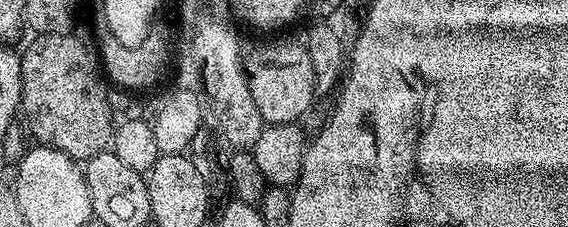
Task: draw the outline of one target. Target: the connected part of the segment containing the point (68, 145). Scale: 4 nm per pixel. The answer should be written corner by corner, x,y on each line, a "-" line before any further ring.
71,32
64,34
42,34
33,36
33,41
29,43
25,49
22,49
20,66
22,67
22,95
20,96
20,107
23,116
26,118
27,124
30,126
30,133
33,138
36,137
41,146
49,149
57,149
62,151
66,156
71,157
77,163
87,163
91,157
105,152
113,144
114,141
114,114
107,102
107,91
109,86
106,84
105,78
102,76
101,62
98,60
97,54
88,50
88,45
80,37
74,37

